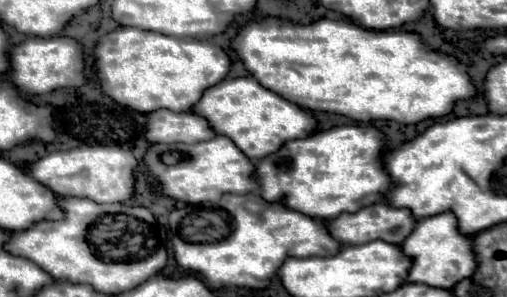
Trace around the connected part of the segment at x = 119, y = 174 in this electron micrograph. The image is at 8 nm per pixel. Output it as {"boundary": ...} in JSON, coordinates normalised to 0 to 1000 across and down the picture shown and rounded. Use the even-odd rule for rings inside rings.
{"boundary":[[[164,488],[140,508],[105,508],[65,549],[53,576],[116,663],[172,663],[187,684],[243,684],[266,657],[266,569],[270,535],[258,508],[211,488]]]}

